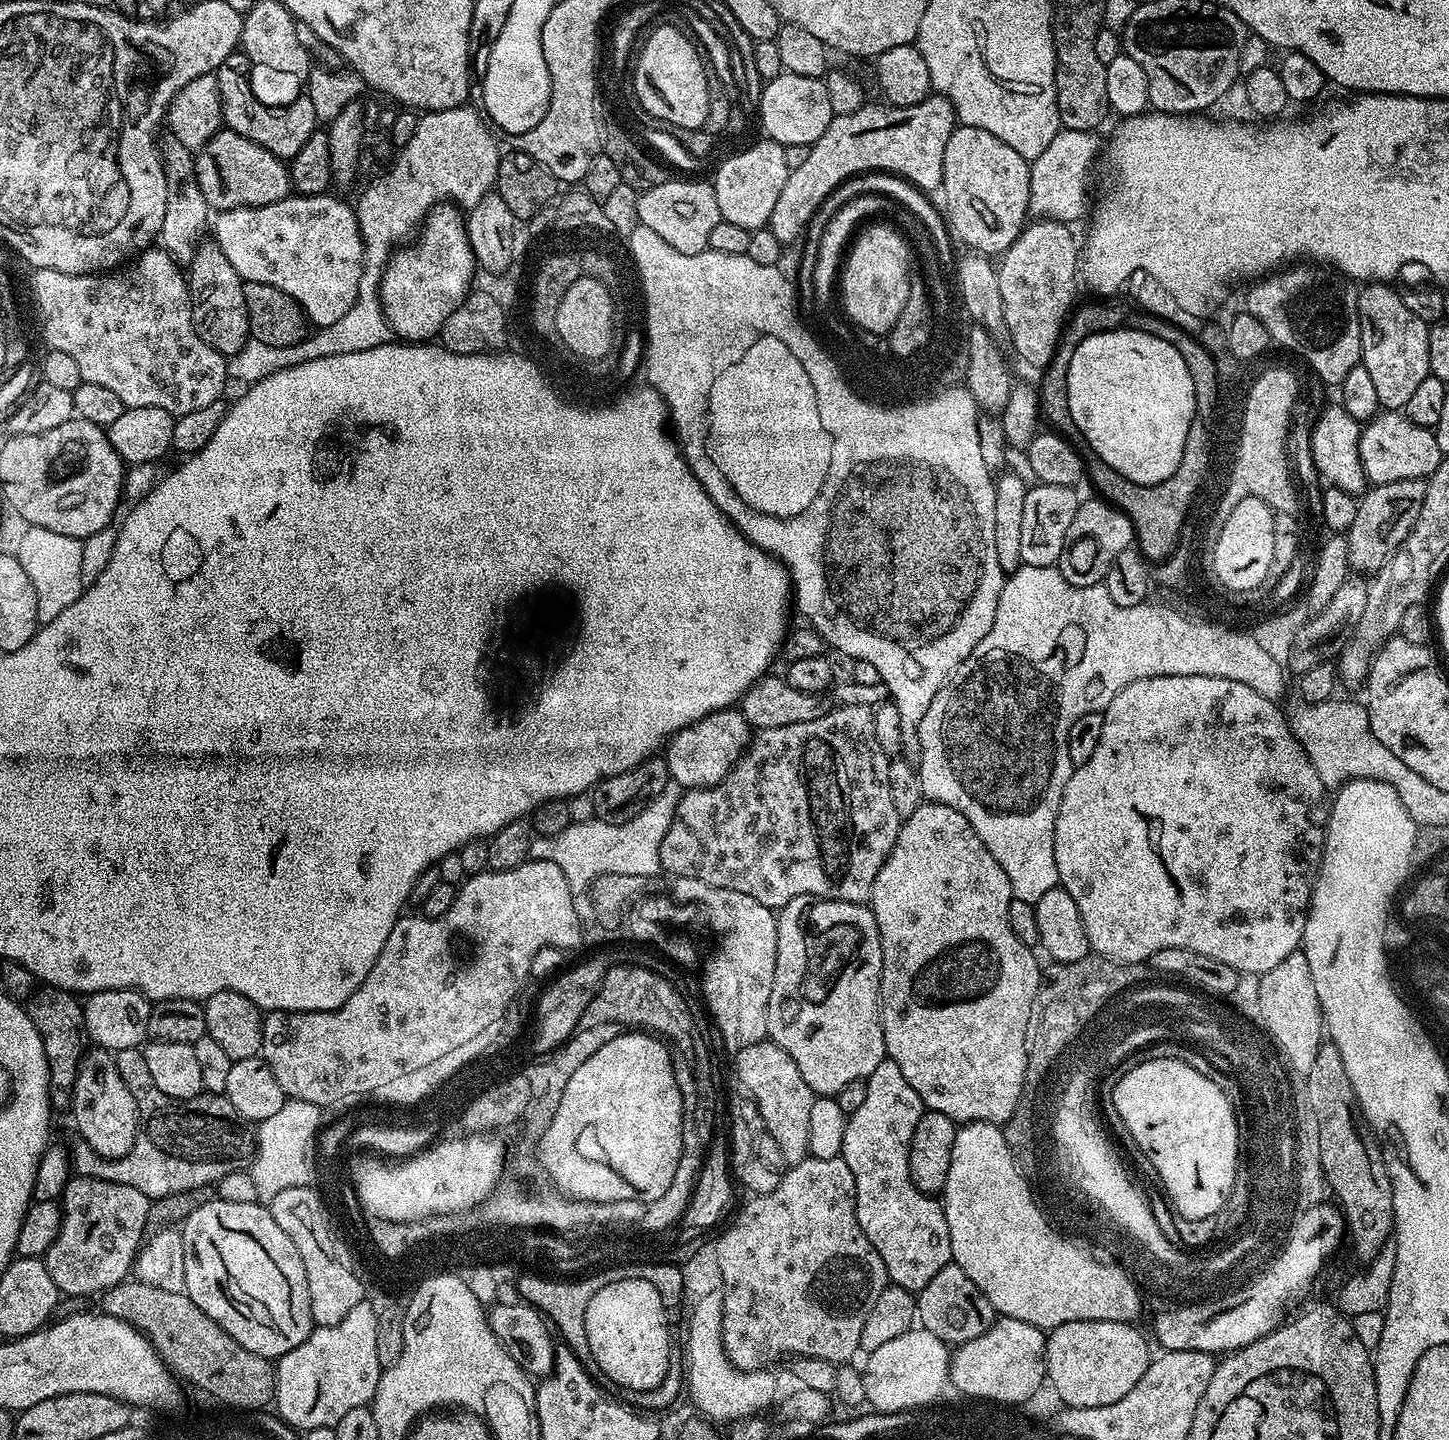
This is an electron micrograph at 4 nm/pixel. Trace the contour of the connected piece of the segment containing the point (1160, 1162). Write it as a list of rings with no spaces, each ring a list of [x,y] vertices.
[[[1174,1058],[1142,1062],[1116,1080],[1116,1104],[1122,1114],[1123,1131],[1132,1135],[1140,1152],[1152,1163],[1158,1179],[1164,1183],[1171,1207],[1188,1219],[1210,1218],[1223,1209],[1231,1194],[1236,1174],[1236,1115],[1227,1094],[1210,1077],[1204,1077],[1193,1066]]]

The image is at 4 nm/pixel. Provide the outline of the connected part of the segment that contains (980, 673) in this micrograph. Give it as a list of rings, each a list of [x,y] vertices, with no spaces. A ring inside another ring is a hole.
[[[1021,564],[1020,567],[1007,577],[1002,586],[1002,594],[998,598],[998,610],[994,614],[994,626],[990,626],[990,630],[986,634],[986,638],[982,638],[982,642],[978,642],[978,646],[974,646],[971,654],[965,658],[961,664],[956,667],[955,672],[949,678],[948,683],[940,687],[940,693],[930,702],[930,710],[926,710],[926,718],[922,718],[920,723],[920,741],[922,742],[922,758],[918,765],[921,790],[923,799],[933,804],[945,804],[954,810],[958,810],[958,814],[962,814],[962,818],[966,818],[966,822],[970,822],[970,826],[974,830],[974,834],[978,834],[978,838],[982,838],[982,842],[986,846],[986,850],[990,850],[990,854],[994,854],[994,862],[998,862],[998,866],[1002,866],[1002,871],[1005,872],[1006,878],[1010,878],[1010,890],[1013,897],[1027,904],[1035,905],[1038,898],[1042,898],[1042,894],[1046,894],[1046,890],[1054,890],[1060,883],[1060,875],[1058,874],[1058,866],[1054,862],[1054,826],[1058,818],[1058,806],[1062,802],[1062,790],[1066,786],[1066,782],[1072,777],[1072,769],[1074,765],[1070,762],[1070,754],[1068,753],[1068,739],[1070,738],[1070,726],[1074,726],[1074,722],[1078,722],[1078,718],[1082,718],[1082,714],[1090,714],[1091,712],[1103,713],[1108,707],[1108,703],[1114,698],[1114,694],[1118,694],[1118,690],[1122,690],[1130,682],[1141,680],[1142,678],[1154,678],[1155,676],[1213,676],[1214,678],[1230,678],[1234,682],[1242,682],[1246,686],[1250,686],[1250,690],[1258,690],[1258,694],[1265,696],[1267,700],[1279,701],[1280,685],[1282,679],[1279,676],[1279,669],[1268,656],[1261,652],[1256,644],[1190,644],[1190,638],[1180,638],[1182,630],[1130,630],[1130,628],[1152,628],[1152,620],[1144,620],[1144,616],[1138,616],[1138,606],[1118,606],[1118,602],[1114,602],[1108,593],[1107,583],[1101,582],[1094,586],[1074,586],[1070,582],[1066,582],[1066,578],[1062,578],[1059,567],[1047,568],[1046,566],[1030,566],[1029,564]]]

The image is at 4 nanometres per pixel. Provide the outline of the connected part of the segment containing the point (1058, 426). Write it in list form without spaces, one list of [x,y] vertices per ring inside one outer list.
[[[1120,302],[1096,303],[1100,304],[1084,304],[1081,308],[1079,305],[1067,317],[1064,331],[1060,334],[1060,341],[1056,343],[1052,360],[1039,373],[1040,384],[1038,383],[1038,395],[1040,397],[1040,414],[1043,423],[1048,423],[1045,425],[1051,426],[1060,434],[1072,434],[1076,432],[1076,423],[1068,409],[1068,367],[1070,366],[1070,358],[1074,358],[1074,350],[1090,334],[1109,332],[1112,328],[1119,328],[1129,323],[1128,312],[1120,305]]]

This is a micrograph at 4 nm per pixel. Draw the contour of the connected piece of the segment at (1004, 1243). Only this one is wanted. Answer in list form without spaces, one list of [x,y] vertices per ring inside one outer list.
[[[986,1122],[957,1127],[954,1150],[950,1154],[950,1174],[946,1174],[946,1186],[942,1193],[946,1226],[950,1226],[952,1263],[964,1271],[966,1278],[970,1278],[982,1294],[986,1294],[1000,1316],[1030,1322],[1030,1326],[1041,1330],[1051,1330],[1066,1322],[1079,1320],[1123,1324],[1139,1321],[1142,1292],[1136,1282],[1122,1270],[1094,1264],[1081,1251],[1076,1252],[1075,1248],[1053,1235],[1045,1227],[1045,1221],[1034,1207],[1015,1168],[1016,1160],[1010,1158],[1003,1127]]]

